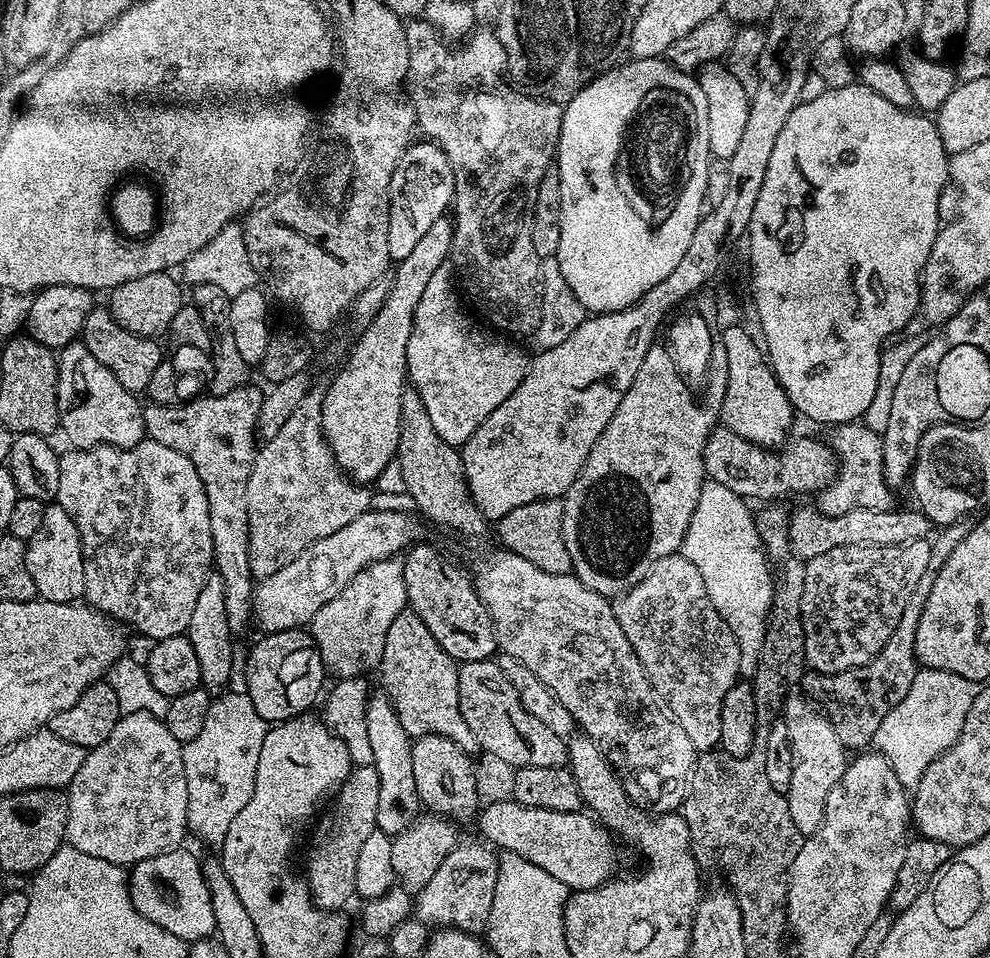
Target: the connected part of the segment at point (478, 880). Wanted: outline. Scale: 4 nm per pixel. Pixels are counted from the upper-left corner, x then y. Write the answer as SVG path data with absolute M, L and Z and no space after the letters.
M457 843L438 871L414 896L414 916L426 926L437 929L456 928L460 932L480 934L490 922L490 910L494 906L494 886L498 886L498 870L502 860L487 843Z

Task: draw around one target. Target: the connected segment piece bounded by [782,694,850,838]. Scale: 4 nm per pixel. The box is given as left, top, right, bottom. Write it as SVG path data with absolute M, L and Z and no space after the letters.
M789 695L784 701L782 713L794 762L794 774L790 777L790 790L786 795L790 806L790 818L794 821L794 826L798 826L801 837L807 838L818 830L818 826L822 826L828 792L848 769L850 756L823 711L807 695L796 695Z

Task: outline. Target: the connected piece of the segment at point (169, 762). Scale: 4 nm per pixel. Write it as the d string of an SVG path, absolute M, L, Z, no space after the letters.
M130 712L121 715L118 726L114 726L114 730L110 730L110 738L106 738L106 742L102 742L85 755L82 767L78 769L78 774L74 774L71 784L66 789L68 798L67 843L73 844L78 850L82 850L82 854L90 854L90 858L102 858L102 862L121 866L131 866L146 858L154 858L158 854L169 852L171 848L181 847L185 843L184 832L186 836L189 831L188 795L186 794L186 770L182 762L183 753L184 749L178 742L178 738L174 738L174 734L170 734L170 730L161 717L151 716L145 712Z

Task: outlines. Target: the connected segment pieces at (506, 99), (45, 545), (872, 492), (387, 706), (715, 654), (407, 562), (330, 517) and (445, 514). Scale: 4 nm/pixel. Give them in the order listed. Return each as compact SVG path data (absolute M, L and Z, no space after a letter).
M423 18L409 19L405 23L404 29L406 30L406 50L410 50L410 66L408 67L408 78L406 81L408 101L412 104L419 131L421 133L424 131L428 135L425 137L444 151L446 158L450 158L450 166L454 170L454 190L456 191L454 212L456 208L456 216L454 215L452 220L452 254L450 263L455 275L458 277L466 296L466 291L468 291L469 298L480 307L481 314L489 320L487 323L493 329L499 330L504 334L517 332L520 336L526 335L527 332L528 335L535 333L539 326L540 299L544 296L544 284L541 272L542 257L534 254L534 238L532 237L534 198L538 198L538 182L542 182L546 170L553 167L554 164L556 149L560 142L560 127L564 117L563 107L549 100L536 100L533 96L527 96L525 92L512 87L508 79L506 50L499 38L496 37L495 31L473 31L467 39L453 46L436 31L435 26Z
M45 503L41 526L34 534L34 538L30 538L26 543L28 546L26 570L30 570L30 578L34 578L37 597L63 604L77 603L84 594L86 574L82 542L78 534L78 526L74 526L74 518L66 514L61 504Z
M862 422L838 424L831 432L830 443L838 461L838 475L827 490L819 493L820 512L837 516L859 508L890 510L894 506L894 490L886 482L882 470L881 433L870 430Z
M376 690L368 697L366 706L366 735L370 737L372 767L378 774L378 818L376 827L388 836L396 836L410 826L421 815L422 805L418 790L414 786L414 762L412 761L413 737L402 730L398 714L382 690Z
M683 554L658 558L658 562L650 566L646 578L619 597L614 607L622 634L626 634L634 654L638 654L665 708L671 712L678 726L686 730L697 753L713 751L719 745L722 734L722 698L726 698L726 690L741 679L740 655L738 642L730 626L726 626L718 610L714 610L714 602L710 602L702 574L698 574L694 562L687 560Z
M417 542L407 549L403 557L407 607L434 634L434 642L457 662L487 660L498 652L496 628L486 606L478 598L471 575L452 560L447 560L432 544Z
M313 390L298 402L294 414L286 418L282 430L274 434L274 438L263 441L257 447L254 466L250 470L250 478L246 482L246 510L250 526L250 570L257 581L265 580L270 574L278 574L282 566L290 566L306 546L318 542L318 538L326 538L342 530L342 526L354 522L358 514L367 512L371 506L373 489L357 484L349 478L328 445L322 426L322 402L324 393Z
M415 390L405 391L400 407L400 437L396 447L395 467L400 467L400 480L405 492L414 498L416 503L415 511L419 513L425 521L433 520L436 524L441 524L444 528L449 528L452 532L461 532L464 536L480 536L484 532L486 525L485 516L480 513L476 503L472 501L472 496L468 493L468 483L464 477L464 461L457 445L450 442L442 442L442 437L434 430L434 425L430 423L430 414L426 414L426 406L422 404L422 398Z

